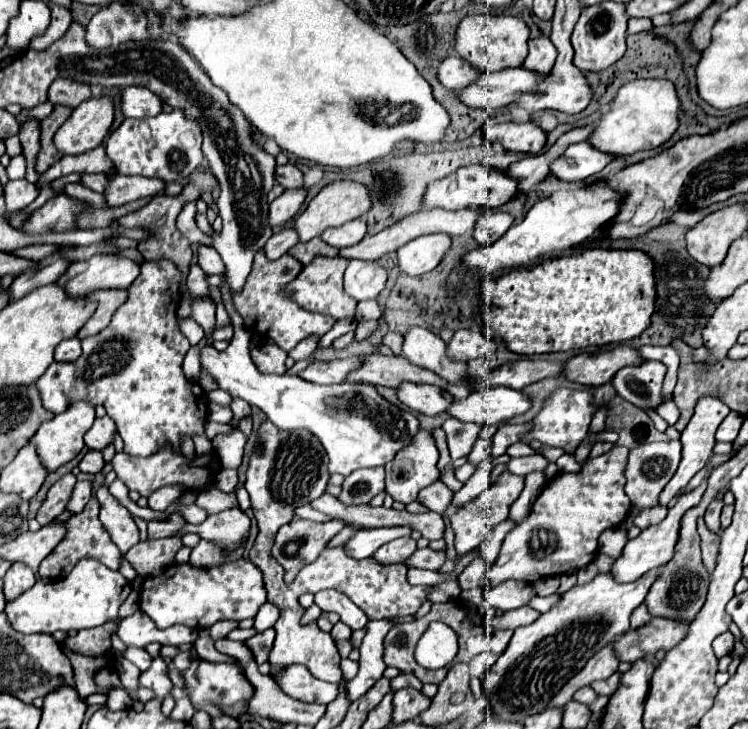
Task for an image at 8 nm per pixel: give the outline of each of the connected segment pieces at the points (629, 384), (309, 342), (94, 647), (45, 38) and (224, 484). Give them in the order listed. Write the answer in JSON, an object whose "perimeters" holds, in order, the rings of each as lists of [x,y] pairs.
{"perimeters":[[[[645,361],[641,367],[623,367],[613,377],[615,391],[643,411],[657,411],[663,403],[663,377],[667,367],[659,361]]],[[[305,339],[305,341],[301,341],[297,347],[293,347],[289,351],[289,357],[293,361],[301,361],[301,359],[307,359],[315,349],[317,349],[317,339]]],[[[113,619],[101,627],[93,627],[93,631],[79,631],[73,637],[67,637],[61,643],[63,653],[69,657],[75,669],[75,683],[79,695],[89,697],[93,693],[109,693],[113,685],[99,687],[95,683],[95,675],[101,669],[115,669],[113,653],[111,653],[111,635],[117,633],[121,619]]],[[[53,3],[51,5],[51,25],[47,27],[47,31],[43,35],[39,35],[37,39],[29,41],[29,49],[33,49],[33,51],[47,49],[51,43],[55,43],[57,39],[61,39],[65,35],[65,31],[69,29],[71,21],[73,21],[71,11]]],[[[221,469],[221,473],[217,475],[217,487],[225,493],[235,491],[237,487],[237,471],[235,469]]]]}

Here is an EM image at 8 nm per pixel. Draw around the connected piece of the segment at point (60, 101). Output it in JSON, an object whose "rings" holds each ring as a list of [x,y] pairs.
{"rings":[[[55,79],[47,93],[47,99],[53,105],[69,105],[69,107],[77,107],[89,97],[91,97],[89,85],[77,83],[73,79]]]}

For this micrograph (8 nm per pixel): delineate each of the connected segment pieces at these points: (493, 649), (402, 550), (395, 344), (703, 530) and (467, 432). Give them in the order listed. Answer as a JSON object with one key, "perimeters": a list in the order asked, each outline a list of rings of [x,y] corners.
{"perimeters":[[[[493,631],[491,637],[489,637],[487,651],[493,653],[493,655],[501,655],[507,649],[507,643],[509,643],[511,635],[513,635],[513,631]]],[[[399,537],[395,541],[385,543],[373,557],[383,563],[383,565],[391,565],[391,563],[403,563],[409,555],[413,555],[413,551],[417,549],[415,541],[411,537]]],[[[387,333],[383,339],[383,345],[387,345],[395,355],[401,353],[401,345],[403,345],[403,337],[399,333]]],[[[703,517],[697,521],[697,530],[701,539],[702,562],[709,573],[712,573],[715,569],[721,537],[707,529]]],[[[447,419],[443,423],[443,429],[447,433],[447,445],[451,451],[451,461],[459,457],[467,457],[479,437],[481,425],[477,423],[461,423],[459,419]]]]}

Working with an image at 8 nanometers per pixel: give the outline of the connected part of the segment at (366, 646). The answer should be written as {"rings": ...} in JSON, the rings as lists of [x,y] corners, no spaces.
{"rings":[[[390,618],[373,620],[367,623],[367,632],[363,637],[361,647],[359,647],[359,653],[361,653],[359,673],[357,673],[355,679],[351,679],[345,685],[349,701],[355,701],[361,695],[365,695],[365,691],[369,691],[369,687],[373,687],[373,683],[377,679],[381,679],[381,675],[387,667],[383,660],[383,640],[393,625],[395,625],[395,622]]]}

